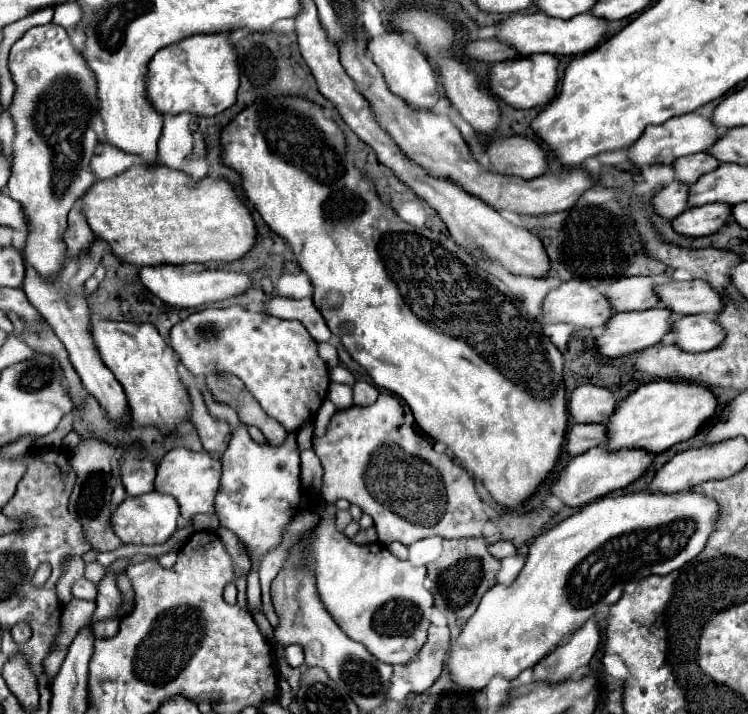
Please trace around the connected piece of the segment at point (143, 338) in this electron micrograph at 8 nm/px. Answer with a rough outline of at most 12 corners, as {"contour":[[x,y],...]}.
{"contour":[[94,321],[132,419],[166,435],[190,399],[152,323]]}

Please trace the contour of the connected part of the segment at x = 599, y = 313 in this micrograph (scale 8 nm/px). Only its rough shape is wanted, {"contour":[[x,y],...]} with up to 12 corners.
{"contour":[[568,281],[546,295],[540,323],[592,329],[614,313],[590,281]]}

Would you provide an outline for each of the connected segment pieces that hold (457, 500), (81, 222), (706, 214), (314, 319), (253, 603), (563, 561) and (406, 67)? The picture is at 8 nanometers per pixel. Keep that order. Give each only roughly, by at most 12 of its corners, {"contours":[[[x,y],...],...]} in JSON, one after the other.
{"contours":[[[396,397],[336,411],[322,495],[378,541],[480,537],[474,479]],[[80,207],[68,213],[66,255],[88,249],[94,233]],[[732,205],[692,207],[672,221],[688,237],[716,233]],[[272,297],[266,311],[300,321],[314,341],[332,333],[312,299]],[[252,569],[248,575],[248,611],[262,611],[258,575]],[[584,505],[482,597],[446,665],[516,679],[626,583],[692,561],[720,505]],[[400,33],[368,43],[388,89],[412,109],[434,109],[432,65]]]}

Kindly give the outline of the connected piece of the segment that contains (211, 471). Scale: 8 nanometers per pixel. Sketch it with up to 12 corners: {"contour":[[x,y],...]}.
{"contour":[[170,449],[156,491],[172,495],[186,521],[214,513],[220,461]]}

